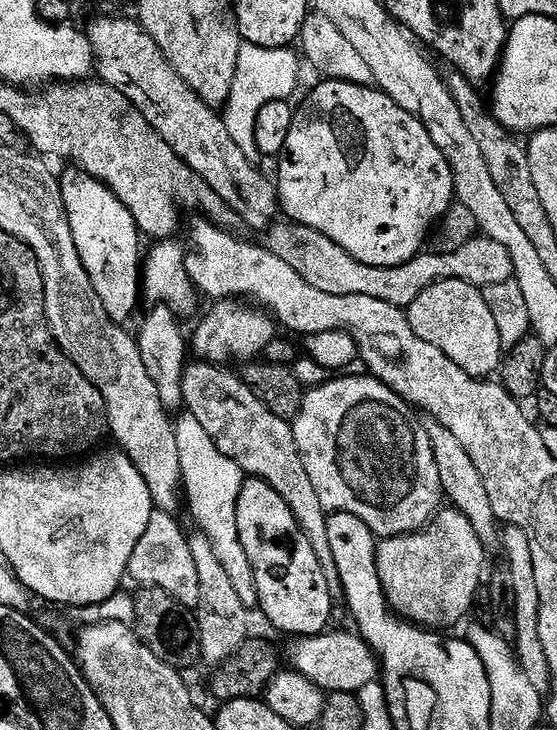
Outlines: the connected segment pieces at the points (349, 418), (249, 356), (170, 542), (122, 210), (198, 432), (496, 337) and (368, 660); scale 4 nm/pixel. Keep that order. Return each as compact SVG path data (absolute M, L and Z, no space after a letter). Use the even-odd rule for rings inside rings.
M352 374L337 375L340 376L337 380L328 380L305 391L304 402L292 424L297 450L305 460L322 506L329 513L353 512L380 538L416 534L441 511L440 499L443 501L446 496L432 449L432 432L412 429L407 416L409 405L383 380L371 375L348 375Z
M239 299L222 300L215 305L216 309L196 328L196 337L191 337L190 344L201 361L211 365L227 365L227 360L244 360L252 362L270 346L272 340L277 339L278 324L263 307L253 306Z
M163 510L153 515L150 526L146 526L146 534L142 534L138 546L134 548L134 554L128 564L128 576L136 579L137 585L166 590L187 608L195 609L200 602L200 579L194 554L190 554L189 537L184 536L176 518Z
M95 178L76 180L67 185L67 205L81 258L96 287L96 297L106 314L124 326L136 312L136 303L142 300L142 233L132 217L132 211L123 204L103 181Z
M188 414L177 423L176 441L181 446L179 450L180 469L183 475L192 482L196 490L198 516L202 526L201 531L208 537L215 547L222 566L227 570L231 582L242 602L248 609L259 607L257 594L256 572L245 550L244 541L240 536L238 524L238 498L246 479L245 471L236 460L222 454L214 440L209 436L204 421L197 415Z
M439 280L434 286L422 290L418 298L409 304L407 309L408 321L414 334L431 344L437 344L451 360L458 362L463 369L473 374L492 374L492 371L501 367L506 356L506 346L500 337L500 324L498 313L491 309L488 304L488 297L476 285L468 280Z
M355 631L320 633L318 636L295 637L288 648L291 667L314 681L327 693L357 694L364 686L374 683L382 672L382 664L371 645Z

